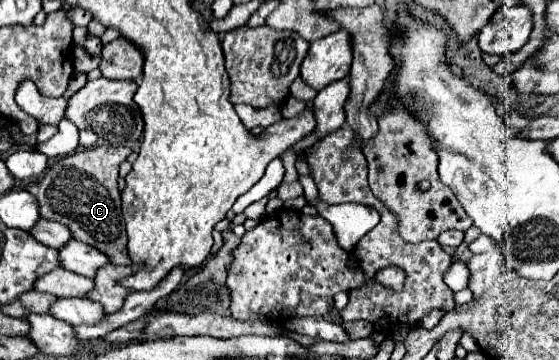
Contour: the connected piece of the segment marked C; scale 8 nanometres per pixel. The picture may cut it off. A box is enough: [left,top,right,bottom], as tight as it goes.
[27,146,133,264]

